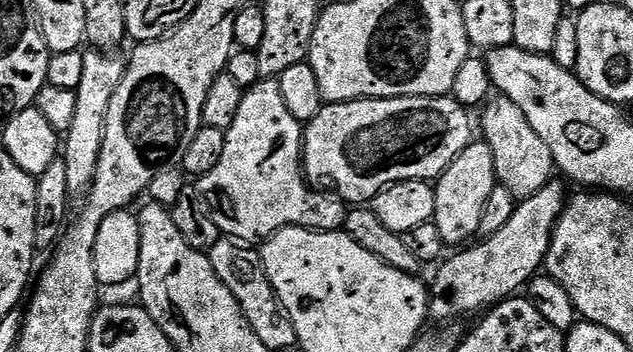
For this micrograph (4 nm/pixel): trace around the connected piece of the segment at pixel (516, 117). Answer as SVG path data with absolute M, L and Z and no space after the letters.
M499 94L488 99L482 112L482 139L493 154L493 166L498 187L509 190L509 194L513 194L513 198L517 202L533 198L533 194L537 194L537 190L552 183L554 176L551 175L556 175L553 150L549 150L549 146L545 146L541 134L537 134L537 130L533 130L533 126L529 126L529 118L525 118L525 114L521 114L519 107L508 96Z

